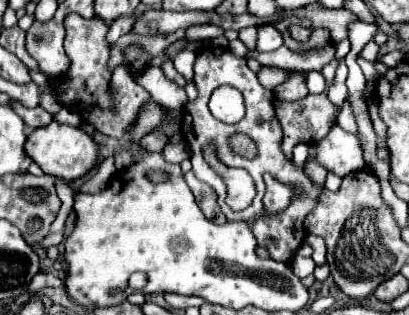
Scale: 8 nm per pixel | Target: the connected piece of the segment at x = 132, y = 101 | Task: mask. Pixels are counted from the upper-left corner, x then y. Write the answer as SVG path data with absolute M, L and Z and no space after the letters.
M117 67L113 71L113 95L117 97L117 111L107 111L99 107L91 107L83 113L87 121L91 121L97 131L121 139L121 135L129 135L133 123L137 123L137 115L141 115L141 107L151 101L151 95L133 81L125 67Z

